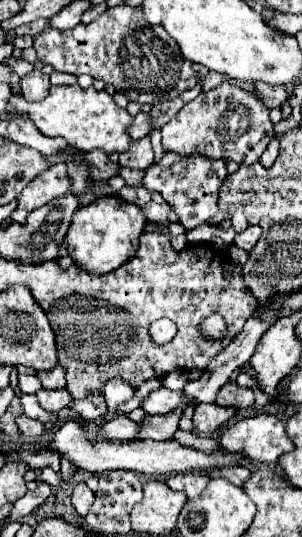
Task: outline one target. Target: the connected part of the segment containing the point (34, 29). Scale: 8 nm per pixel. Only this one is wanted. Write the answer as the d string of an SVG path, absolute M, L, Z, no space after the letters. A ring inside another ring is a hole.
M36 19L34 23L28 23L28 25L22 25L16 29L16 35L38 35L44 27L48 27L48 21L46 19Z

